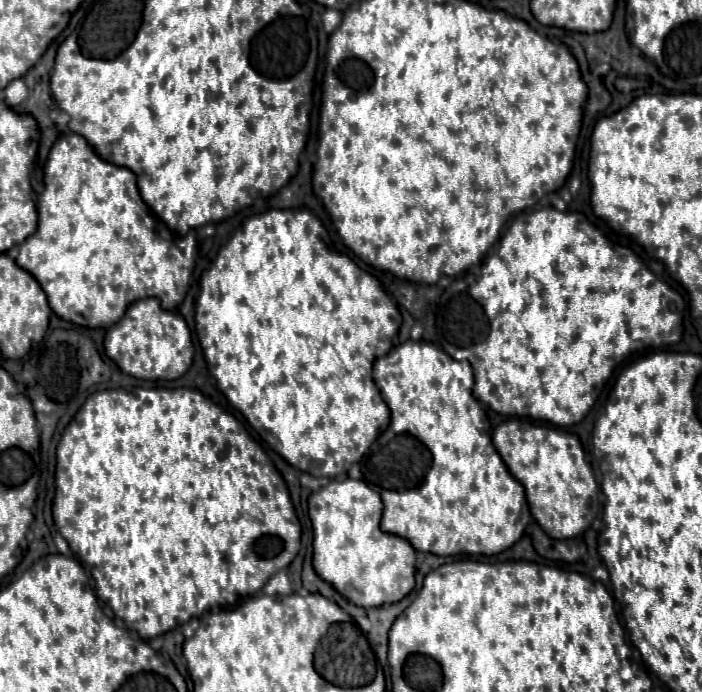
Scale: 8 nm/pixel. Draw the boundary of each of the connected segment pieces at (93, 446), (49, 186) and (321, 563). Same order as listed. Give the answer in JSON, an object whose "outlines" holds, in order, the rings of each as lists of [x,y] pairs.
{"outlines":[[[[110,389],[94,393],[86,399],[74,419],[66,425],[62,439],[56,447],[56,493],[52,503],[52,517],[60,535],[68,541],[72,553],[92,571],[98,569],[96,595],[108,599],[108,605],[124,625],[136,631],[144,641],[154,639],[160,633],[166,633],[178,625],[188,623],[188,619],[202,615],[204,609],[226,603],[230,599],[246,597],[260,591],[260,571],[266,573],[266,557],[272,561],[272,575],[288,567],[300,549],[300,523],[296,519],[292,501],[288,497],[286,483],[280,473],[274,469],[272,461],[264,449],[248,435],[242,423],[236,421],[230,413],[222,411],[210,399],[198,391],[190,389]]],[[[76,133],[58,137],[48,153],[44,167],[44,191],[38,195],[38,229],[18,249],[16,265],[28,271],[48,297],[50,309],[64,321],[80,327],[110,327],[126,311],[126,307],[144,297],[160,299],[160,307],[176,311],[182,303],[190,273],[194,267],[196,235],[176,237],[170,229],[156,219],[148,205],[142,201],[136,175],[126,167],[116,167],[102,161]]],[[[332,481],[308,497],[314,529],[314,571],[342,597],[358,607],[398,603],[414,587],[414,547],[396,535],[380,531],[382,499],[364,481]]]]}

